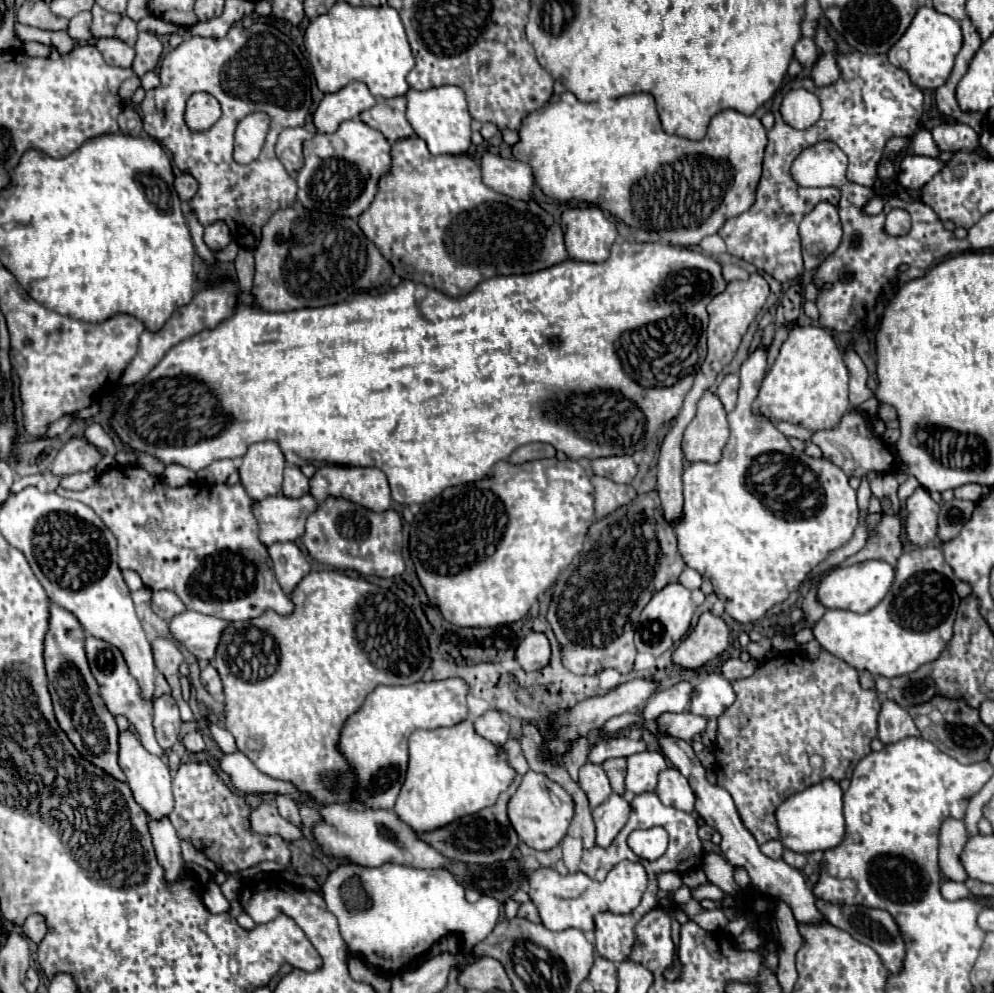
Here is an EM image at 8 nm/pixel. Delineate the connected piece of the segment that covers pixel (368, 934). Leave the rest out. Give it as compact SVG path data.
M347 864L329 874L327 882L321 886L327 908L337 916L339 930L351 952L359 952L365 960L377 968L377 972L395 974L415 956L427 952L441 936L459 932L462 937L464 954L471 954L473 946L485 940L497 924L499 902L491 896L481 896L475 904L465 900L463 886L447 870L417 870L399 864L383 864L379 868L363 868L357 864Z

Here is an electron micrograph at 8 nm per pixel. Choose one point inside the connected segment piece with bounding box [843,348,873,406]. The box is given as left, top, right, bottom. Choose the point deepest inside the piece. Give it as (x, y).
(858, 392)

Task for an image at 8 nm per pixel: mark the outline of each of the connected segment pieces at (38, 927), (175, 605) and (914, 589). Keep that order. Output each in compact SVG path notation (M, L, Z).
M31 914L31 916L25 920L23 930L25 930L25 934L27 934L35 944L39 944L39 942L45 938L45 934L47 934L47 922L45 922L45 918L43 918L41 914Z
M163 590L163 592L153 592L153 598L151 598L149 606L151 606L151 610L153 610L159 618L163 618L163 620L169 620L169 618L185 612L185 604L177 598L177 594L167 592L167 590Z
M937 544L925 548L913 548L905 552L897 562L897 576L889 594L869 612L855 614L849 610L827 610L823 618L815 624L815 640L833 656L845 660L857 670L869 670L873 676L905 676L917 670L921 664L933 662L939 658L949 638L953 636L953 622L959 606L959 596L953 584L953 570L945 562Z

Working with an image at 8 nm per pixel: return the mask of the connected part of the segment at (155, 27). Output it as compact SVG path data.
M145 16L137 22L137 28L139 28L139 32L153 32L153 34L161 36L161 34L173 34L179 26L169 24L161 18L155 18L155 16Z

